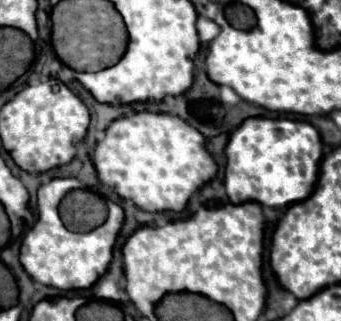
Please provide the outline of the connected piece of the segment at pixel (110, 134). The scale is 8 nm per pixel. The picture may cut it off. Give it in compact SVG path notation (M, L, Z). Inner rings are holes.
M137 112L113 120L105 130L105 138L95 146L93 166L97 170L97 178L101 184L115 188L115 192L123 200L133 200L135 206L147 212L183 210L191 194L217 174L215 160L205 148L205 138L199 132L195 132L195 128L191 128L187 122L179 120L179 116L157 112Z

